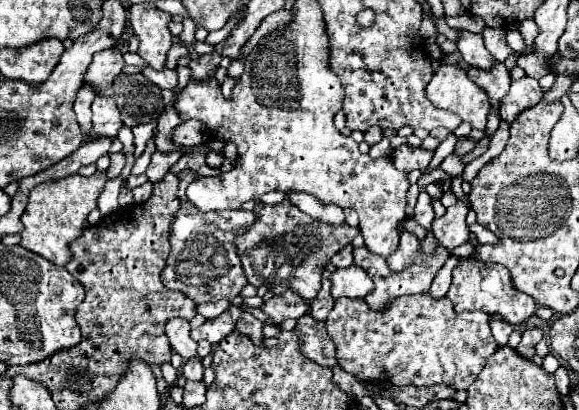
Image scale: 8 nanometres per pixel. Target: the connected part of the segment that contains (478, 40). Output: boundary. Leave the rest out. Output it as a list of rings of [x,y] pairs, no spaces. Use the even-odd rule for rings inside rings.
[[[461,30],[459,38],[457,38],[457,50],[461,52],[463,60],[469,66],[483,68],[483,70],[489,70],[495,66],[495,58],[485,48],[481,34],[471,34],[467,30]]]

